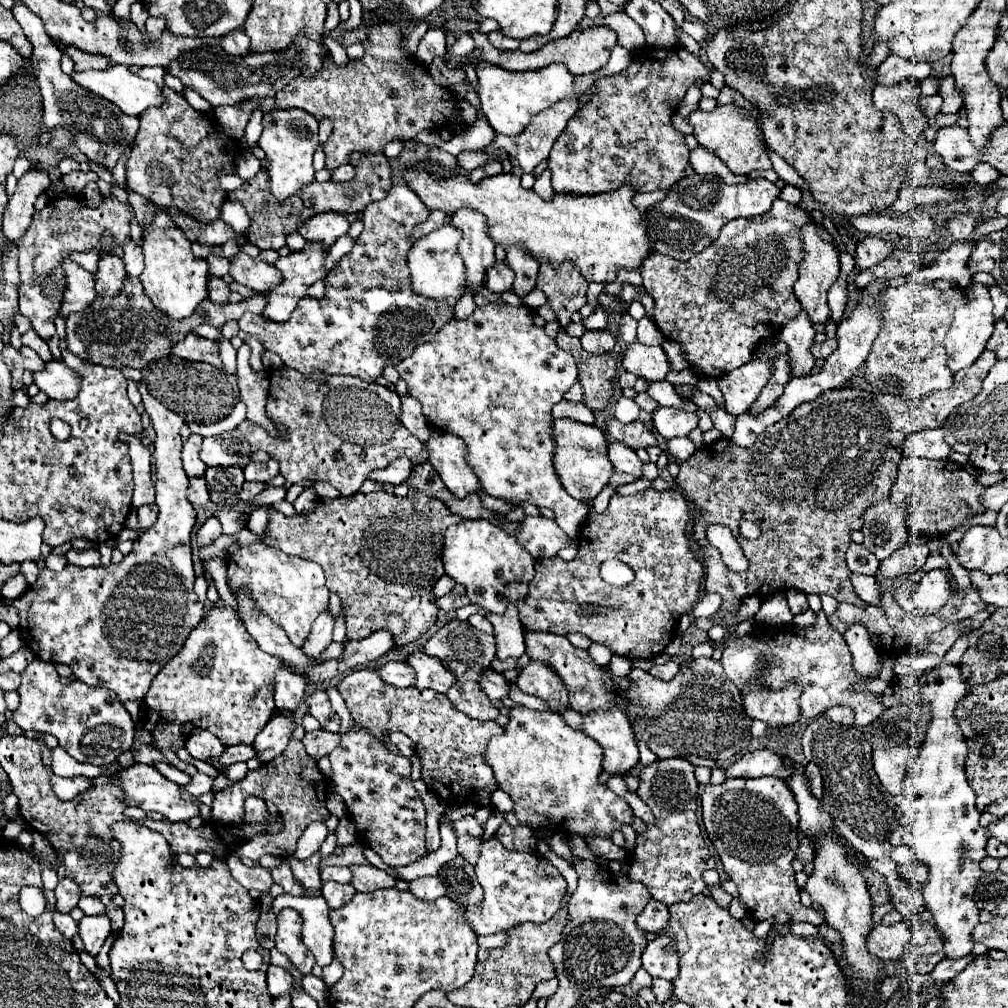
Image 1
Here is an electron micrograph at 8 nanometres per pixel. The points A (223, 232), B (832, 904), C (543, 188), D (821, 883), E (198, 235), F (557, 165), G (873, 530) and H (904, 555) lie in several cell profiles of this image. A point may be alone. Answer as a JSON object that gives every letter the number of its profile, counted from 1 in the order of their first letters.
{"A":1,"B":2,"C":3,"D":2,"E":1,"F":4,"G":5,"H":6}

